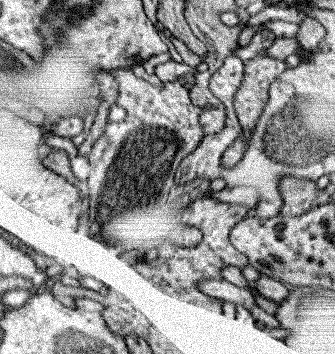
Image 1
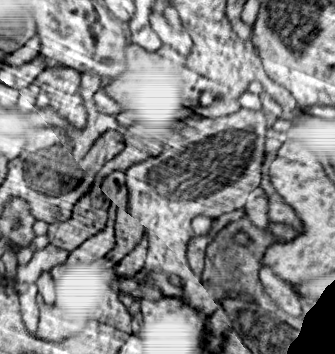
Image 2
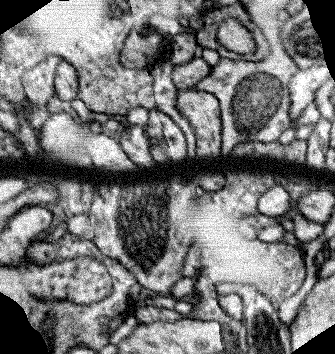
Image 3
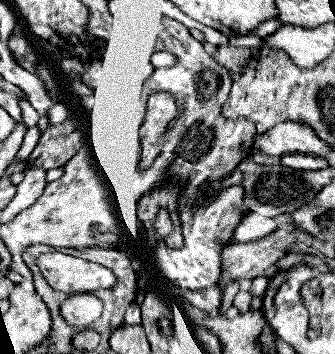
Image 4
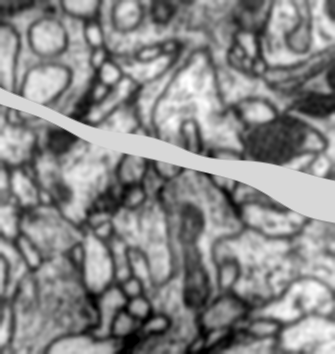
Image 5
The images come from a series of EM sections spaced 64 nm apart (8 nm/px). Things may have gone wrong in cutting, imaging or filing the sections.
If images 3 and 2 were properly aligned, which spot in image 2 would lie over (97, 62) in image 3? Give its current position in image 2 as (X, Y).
(91, 340)

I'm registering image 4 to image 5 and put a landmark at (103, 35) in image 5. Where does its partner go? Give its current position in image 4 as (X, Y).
(144, 309)

